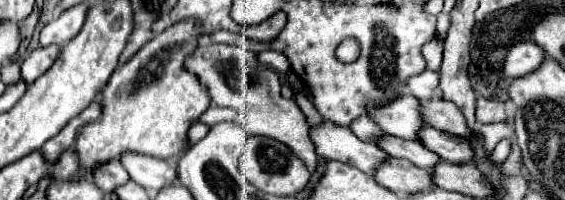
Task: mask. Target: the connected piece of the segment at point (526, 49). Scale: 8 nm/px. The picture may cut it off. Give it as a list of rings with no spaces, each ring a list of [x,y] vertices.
[[[521,41],[509,49],[503,65],[503,75],[509,79],[517,79],[533,73],[533,69],[541,67],[545,57],[545,51],[535,41]]]

